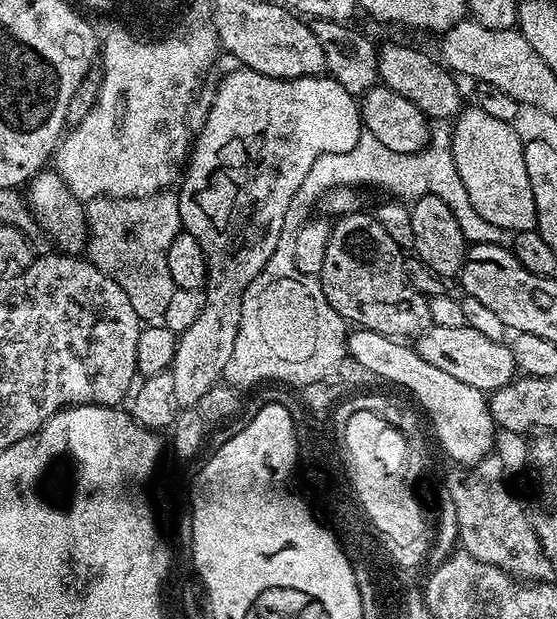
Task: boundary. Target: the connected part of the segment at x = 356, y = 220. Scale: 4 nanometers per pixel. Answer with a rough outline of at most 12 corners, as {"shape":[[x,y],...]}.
{"shape":[[369,212],[333,222],[320,280],[351,326],[432,324],[403,250]]}

